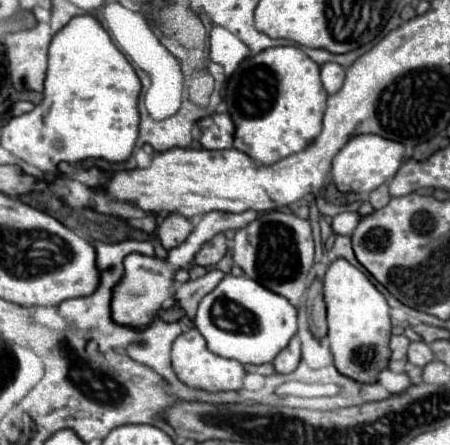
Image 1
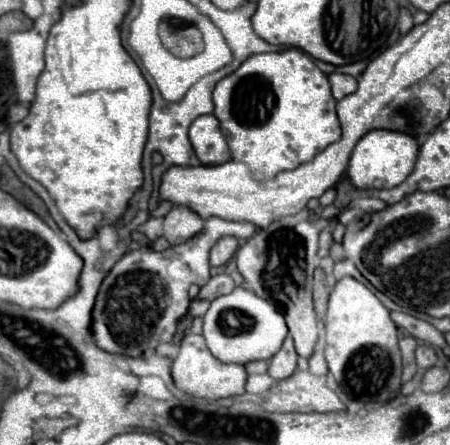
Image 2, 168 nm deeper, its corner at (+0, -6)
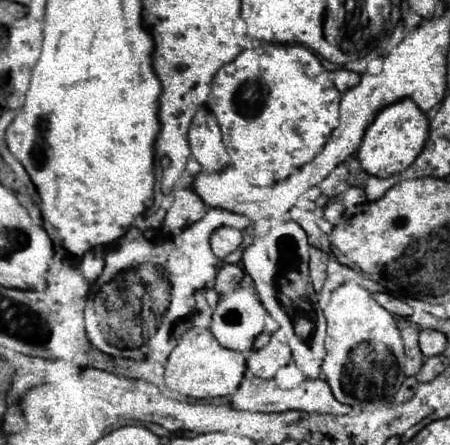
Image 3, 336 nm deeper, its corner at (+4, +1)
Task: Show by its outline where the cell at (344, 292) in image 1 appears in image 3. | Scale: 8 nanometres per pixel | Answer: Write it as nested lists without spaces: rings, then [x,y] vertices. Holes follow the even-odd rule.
[[[342,283],[336,287],[330,301],[322,307],[322,313],[328,325],[328,353],[322,365],[322,375],[330,383],[336,399],[344,403],[344,395],[348,395],[352,401],[364,403],[372,399],[394,397],[398,385],[404,379],[404,343],[394,317],[374,299],[366,287],[358,283]]]

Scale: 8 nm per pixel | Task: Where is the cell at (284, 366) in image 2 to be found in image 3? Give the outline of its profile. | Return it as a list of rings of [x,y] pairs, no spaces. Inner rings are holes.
[[[282,329],[274,331],[270,335],[268,345],[264,345],[260,351],[248,353],[248,369],[262,379],[274,377],[278,367],[286,365],[292,359],[292,349],[288,345],[288,339]]]

